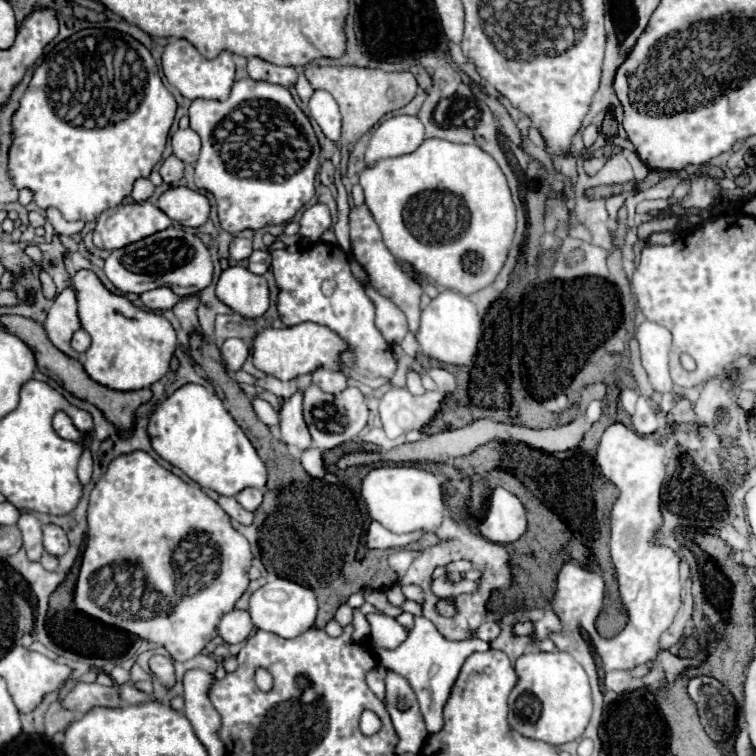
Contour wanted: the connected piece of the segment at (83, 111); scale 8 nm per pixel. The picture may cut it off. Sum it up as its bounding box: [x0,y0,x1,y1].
[8,28,176,222]

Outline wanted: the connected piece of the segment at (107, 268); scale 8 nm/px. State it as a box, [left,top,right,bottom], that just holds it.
[104,226,214,296]

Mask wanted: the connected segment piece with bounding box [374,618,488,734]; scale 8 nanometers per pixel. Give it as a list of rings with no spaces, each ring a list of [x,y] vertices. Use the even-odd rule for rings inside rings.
[[[416,618],[414,620],[414,628],[412,628],[410,636],[396,650],[382,650],[382,648],[374,646],[378,662],[386,670],[392,670],[392,672],[404,676],[410,682],[410,686],[412,686],[412,690],[414,690],[414,694],[420,702],[420,712],[424,716],[428,734],[440,732],[440,728],[444,724],[442,710],[444,710],[444,704],[450,696],[450,688],[460,674],[462,664],[466,662],[466,658],[470,654],[484,652],[484,650],[488,650],[488,644],[482,642],[480,638],[466,638],[466,640],[458,640],[458,642],[446,640],[436,630],[436,626],[426,618]]]

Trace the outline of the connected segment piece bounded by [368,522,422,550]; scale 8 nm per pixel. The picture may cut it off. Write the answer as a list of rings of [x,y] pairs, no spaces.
[[[372,522],[368,528],[368,548],[402,548],[410,542],[416,542],[422,536],[422,532],[412,534],[394,534],[386,530],[382,524]]]

